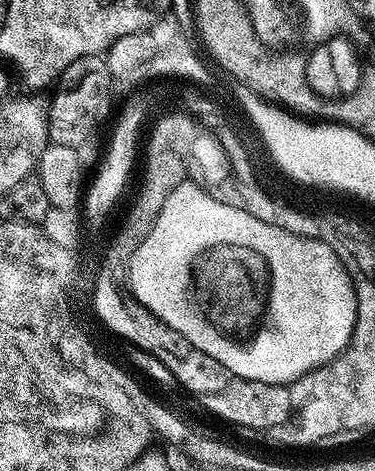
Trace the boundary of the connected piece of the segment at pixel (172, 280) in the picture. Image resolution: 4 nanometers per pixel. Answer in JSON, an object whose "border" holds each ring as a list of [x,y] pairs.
{"border":[[[187,181],[191,182],[181,184],[179,182],[173,186],[152,224],[152,231],[145,236],[144,242],[126,263],[125,280],[127,284],[131,284],[134,299],[152,315],[162,319],[164,324],[169,325],[175,332],[181,332],[193,348],[205,352],[205,355],[209,356],[212,362],[219,363],[228,375],[244,378],[247,381],[264,381],[269,385],[287,386],[296,382],[301,376],[305,376],[310,370],[315,370],[335,359],[351,342],[357,304],[351,277],[347,275],[347,269],[341,264],[337,252],[333,252],[330,241],[322,242],[317,238],[303,238],[273,224],[267,224],[251,215],[242,205],[230,206],[221,204],[221,200],[213,200],[213,196],[206,194],[198,181]]]}

